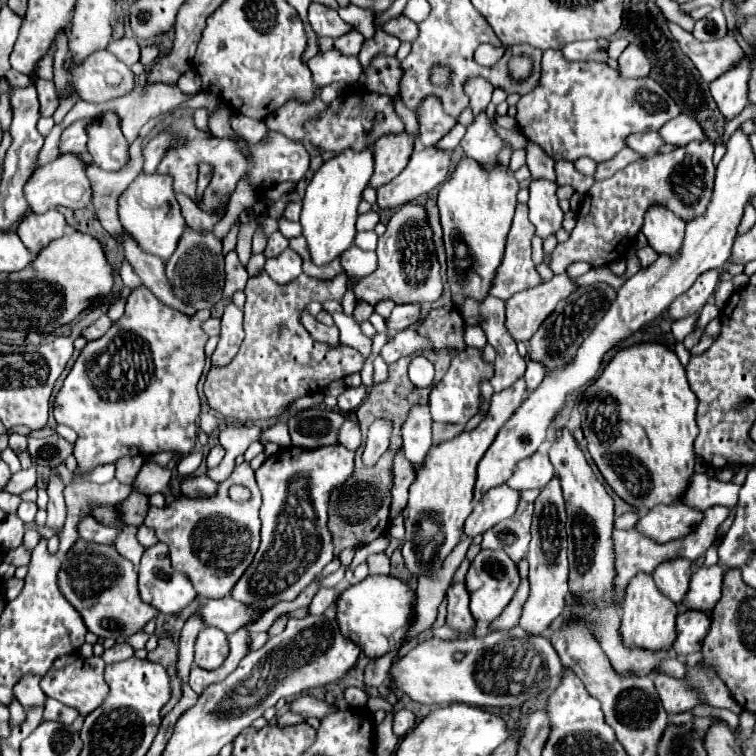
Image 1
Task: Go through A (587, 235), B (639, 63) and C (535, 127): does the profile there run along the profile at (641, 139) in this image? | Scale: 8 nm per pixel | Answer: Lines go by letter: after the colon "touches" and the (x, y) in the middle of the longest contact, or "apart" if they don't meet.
A: touches (650, 155)
B: apart
C: touches (637, 132)

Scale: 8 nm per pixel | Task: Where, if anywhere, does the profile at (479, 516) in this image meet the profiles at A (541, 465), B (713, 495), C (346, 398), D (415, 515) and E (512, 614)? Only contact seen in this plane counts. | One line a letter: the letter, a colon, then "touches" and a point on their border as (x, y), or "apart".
A: touches (512, 487)
B: apart
C: apart
D: touches (466, 519)
E: apart

